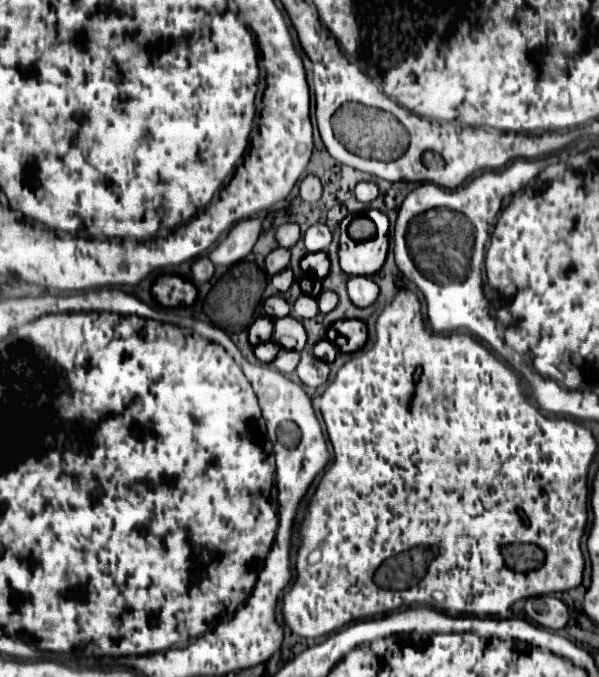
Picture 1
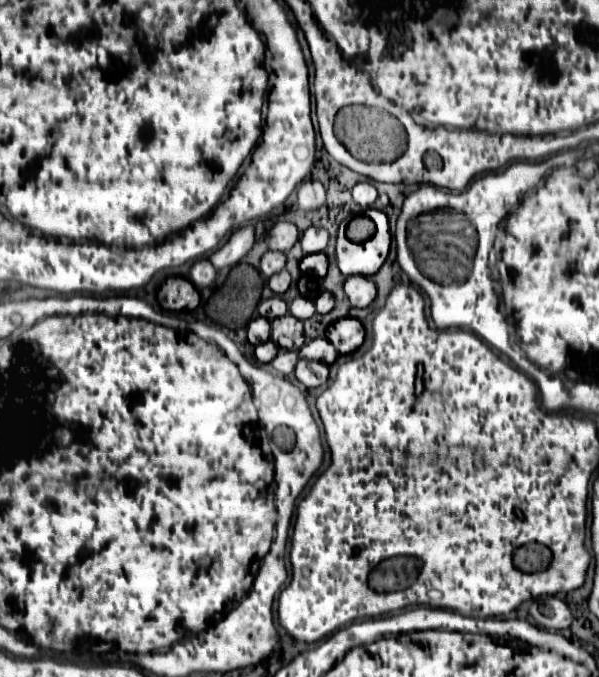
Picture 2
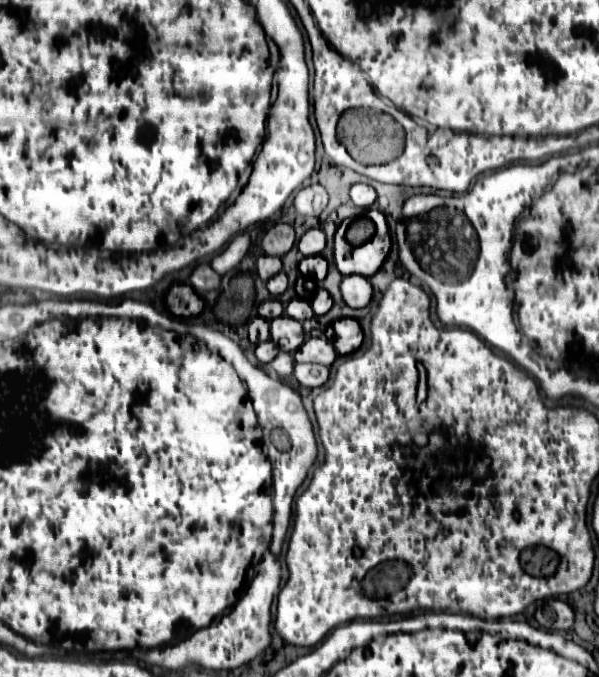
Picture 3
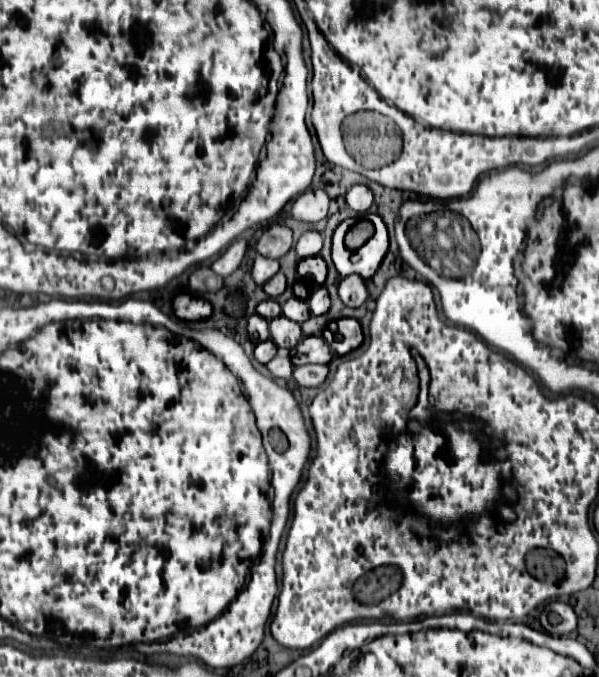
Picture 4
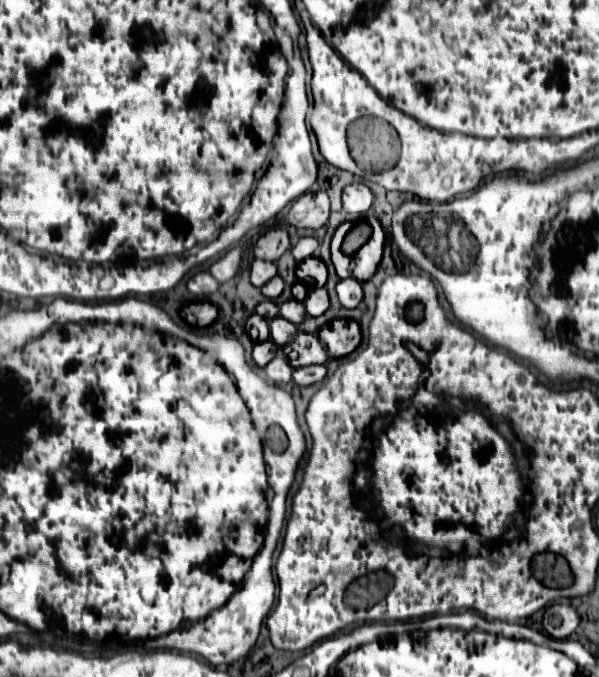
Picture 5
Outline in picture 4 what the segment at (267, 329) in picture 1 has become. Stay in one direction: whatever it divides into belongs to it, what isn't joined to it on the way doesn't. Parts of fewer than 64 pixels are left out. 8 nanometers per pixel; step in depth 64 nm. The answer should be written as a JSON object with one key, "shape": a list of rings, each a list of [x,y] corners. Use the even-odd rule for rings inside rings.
{"shape":[[[258,314],[250,316],[250,318],[248,318],[248,334],[250,334],[250,340],[256,342],[256,344],[268,340],[268,338],[270,338],[268,322],[266,322],[262,316],[258,316]]]}

